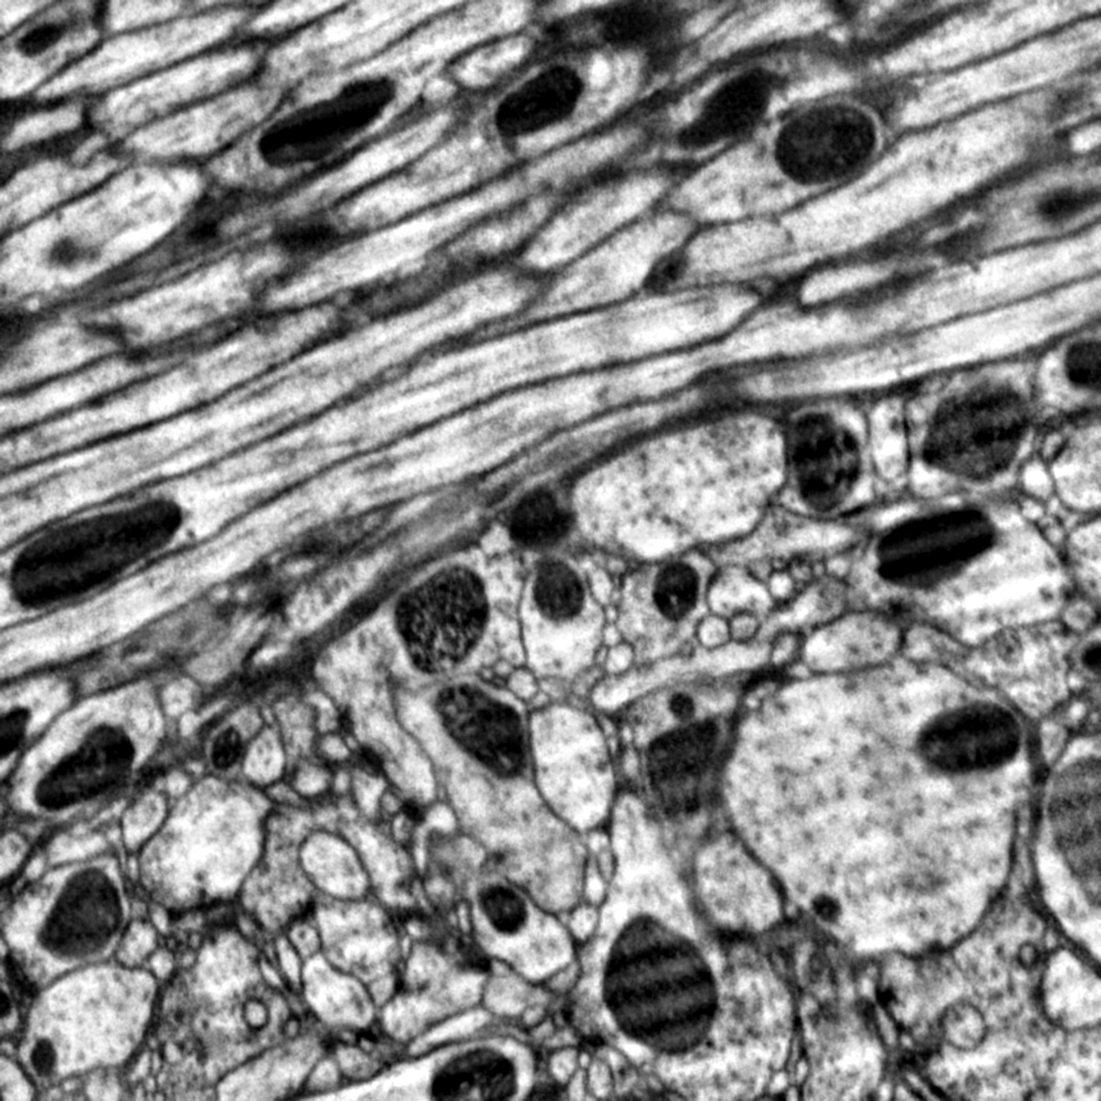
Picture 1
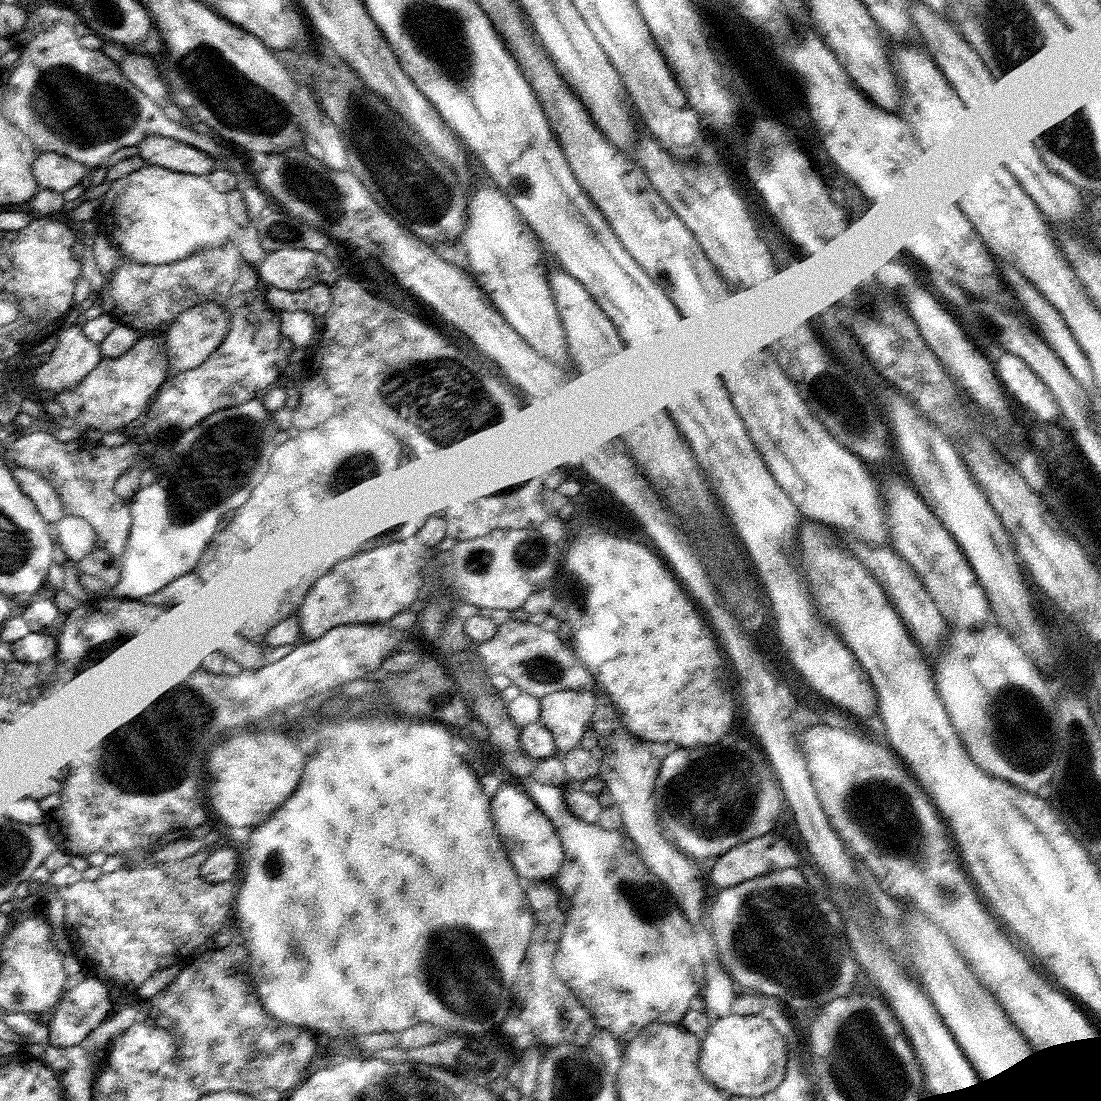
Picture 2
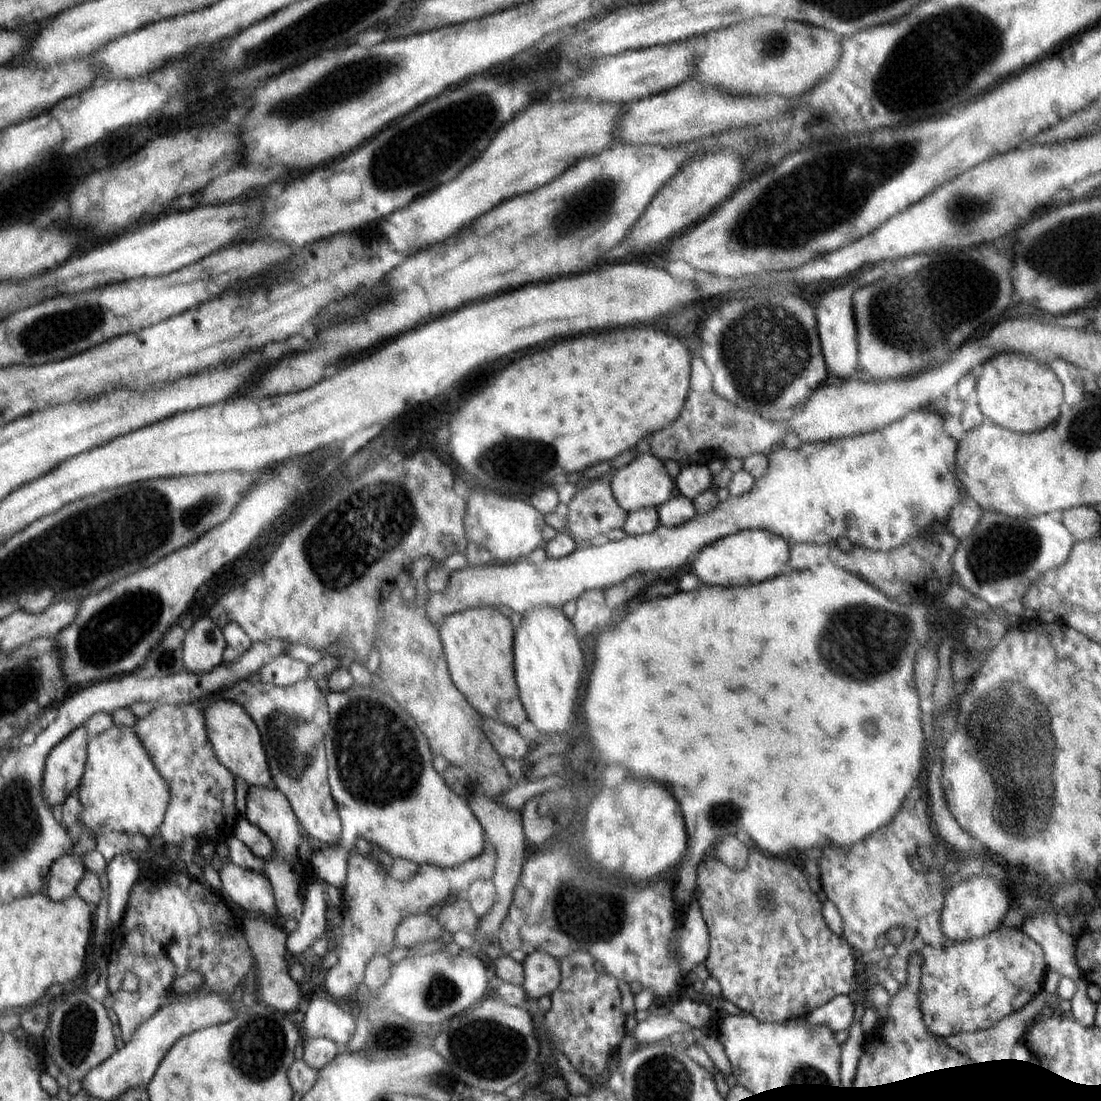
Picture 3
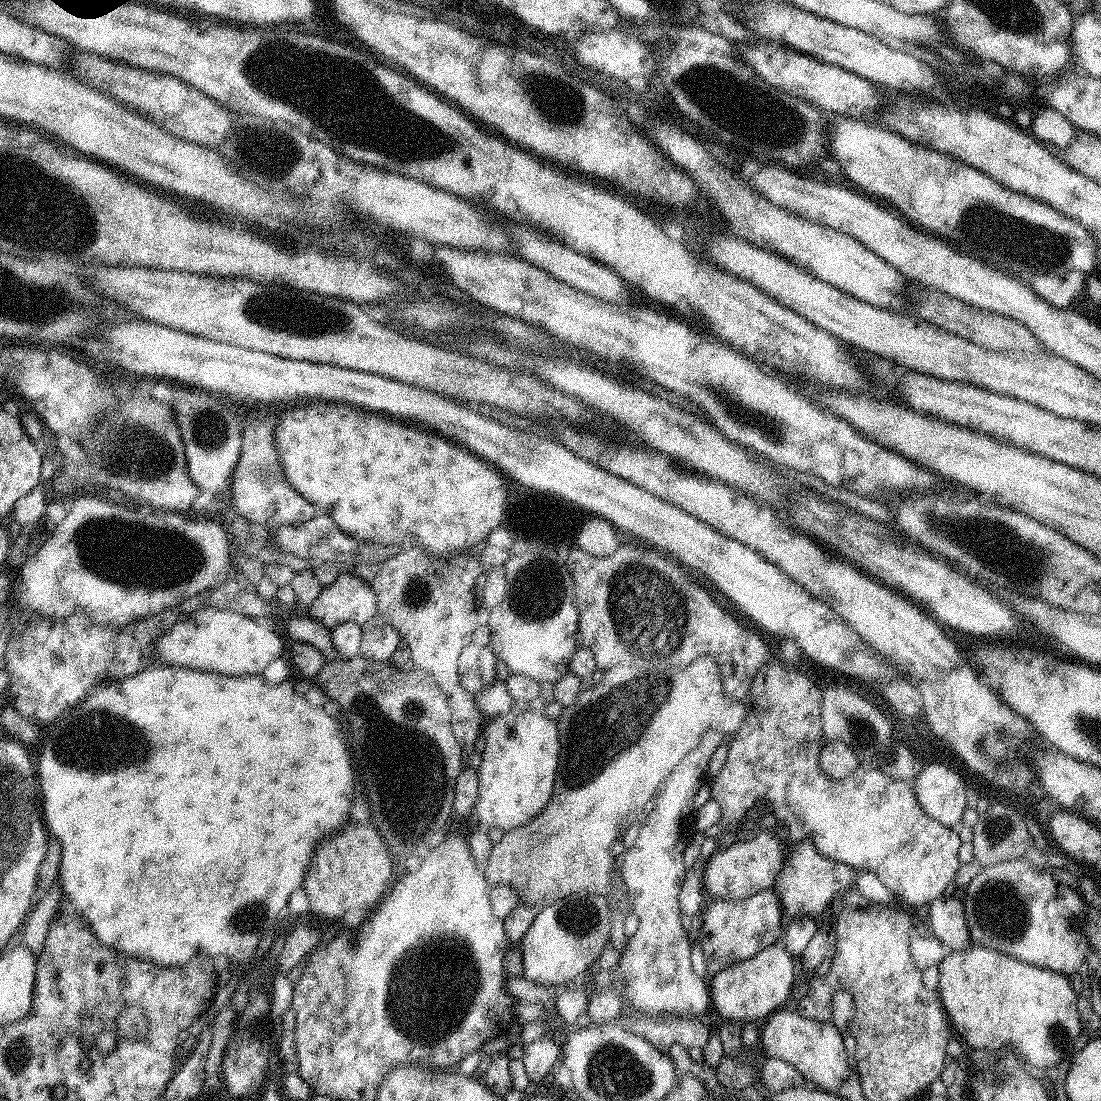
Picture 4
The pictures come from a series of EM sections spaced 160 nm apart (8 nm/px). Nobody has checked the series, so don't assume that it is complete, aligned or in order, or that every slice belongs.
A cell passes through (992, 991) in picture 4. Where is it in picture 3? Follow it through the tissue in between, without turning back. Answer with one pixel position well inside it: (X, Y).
(15, 952)

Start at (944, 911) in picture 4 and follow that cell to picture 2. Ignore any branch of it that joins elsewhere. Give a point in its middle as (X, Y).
(54, 173)

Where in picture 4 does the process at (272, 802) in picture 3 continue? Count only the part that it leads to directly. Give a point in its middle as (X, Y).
(732, 932)

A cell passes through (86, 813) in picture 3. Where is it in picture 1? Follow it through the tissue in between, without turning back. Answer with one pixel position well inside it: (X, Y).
(213, 839)

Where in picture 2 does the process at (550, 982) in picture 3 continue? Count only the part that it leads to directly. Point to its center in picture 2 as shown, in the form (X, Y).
(33, 648)

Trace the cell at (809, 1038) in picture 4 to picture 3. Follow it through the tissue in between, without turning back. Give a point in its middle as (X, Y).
(136, 1066)

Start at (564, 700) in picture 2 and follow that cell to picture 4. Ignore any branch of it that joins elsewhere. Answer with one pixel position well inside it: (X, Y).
(347, 599)

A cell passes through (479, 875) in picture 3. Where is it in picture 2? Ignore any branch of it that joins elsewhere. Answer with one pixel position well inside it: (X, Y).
(83, 479)

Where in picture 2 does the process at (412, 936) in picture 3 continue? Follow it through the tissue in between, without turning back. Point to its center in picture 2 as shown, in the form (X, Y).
(75, 538)

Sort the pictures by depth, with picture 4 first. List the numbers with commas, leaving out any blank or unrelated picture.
4, 1, 2, 3

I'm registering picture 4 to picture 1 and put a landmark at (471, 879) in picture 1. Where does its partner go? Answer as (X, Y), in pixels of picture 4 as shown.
(621, 878)

